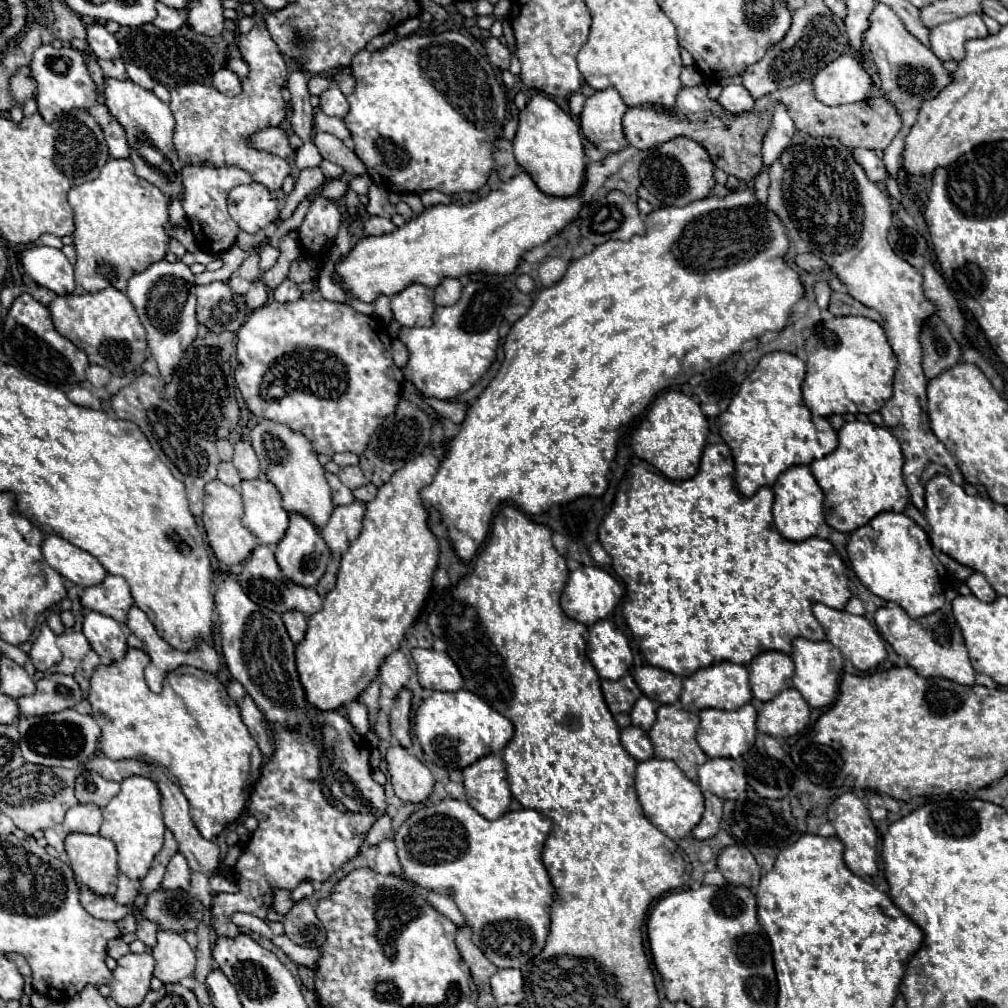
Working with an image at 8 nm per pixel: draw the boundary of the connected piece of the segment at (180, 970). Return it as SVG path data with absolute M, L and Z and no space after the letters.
M159 929L151 955L157 961L153 975L163 983L179 983L183 977L193 975L195 953L181 933Z

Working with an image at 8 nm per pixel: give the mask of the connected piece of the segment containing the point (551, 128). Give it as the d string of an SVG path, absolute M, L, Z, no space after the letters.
M535 95L519 115L519 129L513 139L513 153L539 191L553 197L575 197L585 179L585 153L579 125L551 99Z

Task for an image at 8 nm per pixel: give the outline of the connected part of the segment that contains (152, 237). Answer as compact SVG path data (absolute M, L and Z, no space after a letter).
M129 159L107 161L97 179L73 187L67 199L75 221L75 281L87 293L97 293L105 287L125 291L131 275L165 257L169 245L165 233L169 197L149 181L139 179Z

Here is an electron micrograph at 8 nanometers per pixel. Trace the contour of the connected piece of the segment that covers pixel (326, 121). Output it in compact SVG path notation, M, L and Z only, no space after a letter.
M319 111L319 113L315 115L315 131L317 131L317 133L327 131L327 133L339 137L339 139L347 139L347 137L349 137L349 131L347 131L347 127L343 125L343 121L337 119L337 117L329 117L329 115L325 115L323 111Z

